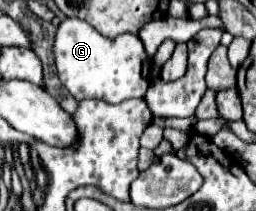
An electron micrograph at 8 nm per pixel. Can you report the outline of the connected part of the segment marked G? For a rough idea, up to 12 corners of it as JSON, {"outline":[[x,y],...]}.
{"outline":[[61,22],[59,80],[77,100],[143,98],[151,66],[135,34]]}

